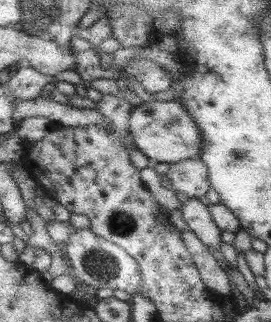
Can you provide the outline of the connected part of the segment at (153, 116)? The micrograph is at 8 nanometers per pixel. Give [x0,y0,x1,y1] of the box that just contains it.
[130,101,202,163]

